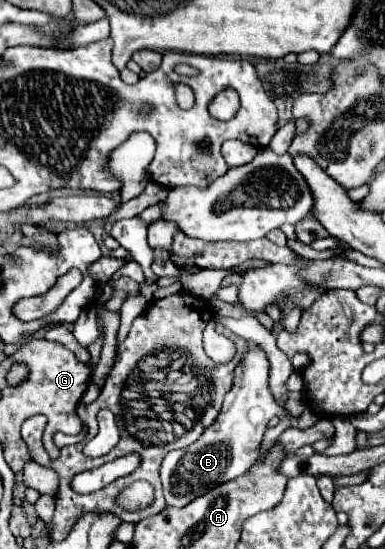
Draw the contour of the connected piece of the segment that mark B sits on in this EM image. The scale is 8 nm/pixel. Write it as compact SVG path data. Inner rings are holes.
M249 342L247 352L233 370L233 386L225 394L223 408L215 422L187 448L171 450L161 464L161 482L167 506L187 506L191 500L207 494L207 490L223 484L231 478L243 476L257 460L259 442L267 428L267 422L277 416L287 418L287 410L275 404L275 398L269 390L269 358L265 350Z

